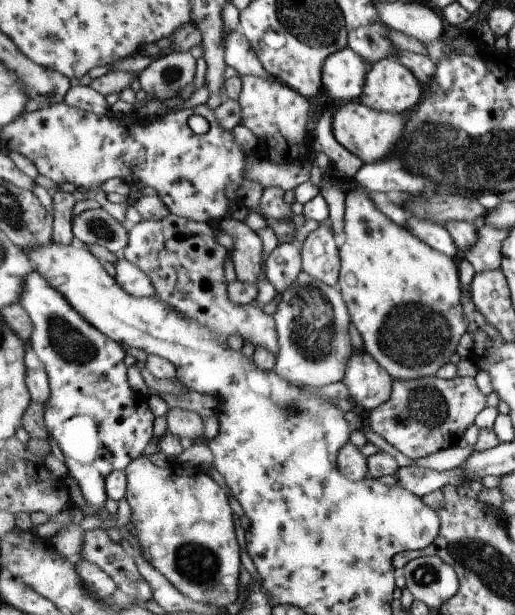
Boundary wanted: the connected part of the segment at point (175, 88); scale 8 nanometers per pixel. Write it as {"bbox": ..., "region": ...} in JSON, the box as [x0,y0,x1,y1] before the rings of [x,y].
{"bbox":[139,51,196,100],"region":[[[173,51],[155,59],[139,76],[149,98],[169,100],[195,80],[196,59],[190,51]]]}

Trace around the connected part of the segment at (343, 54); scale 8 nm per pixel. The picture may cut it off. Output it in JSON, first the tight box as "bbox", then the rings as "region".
{"bbox":[324,47,371,101],"region":[[[350,47],[334,53],[324,67],[324,93],[335,100],[358,101],[365,91],[371,67]]]}

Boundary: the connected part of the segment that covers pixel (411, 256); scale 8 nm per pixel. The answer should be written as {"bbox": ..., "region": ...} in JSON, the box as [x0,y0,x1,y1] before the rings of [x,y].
{"bbox":[338,185,468,381],"region":[[[354,185],[346,197],[346,240],[340,248],[342,270],[338,288],[348,305],[352,324],[361,332],[366,352],[397,381],[436,377],[439,368],[451,363],[459,342],[468,332],[458,260],[429,247],[414,236],[407,226],[395,223],[372,200],[369,190]]]}

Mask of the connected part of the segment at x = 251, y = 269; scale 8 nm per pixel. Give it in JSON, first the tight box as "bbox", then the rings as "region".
{"bbox":[213,218,263,283],"region":[[[225,218],[213,223],[218,232],[233,238],[233,250],[230,254],[236,279],[256,283],[261,272],[261,254],[263,240],[247,224],[235,218]]]}

